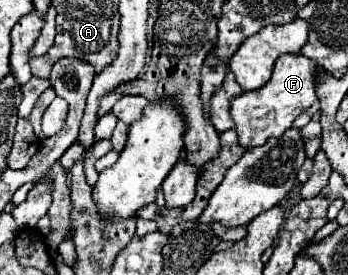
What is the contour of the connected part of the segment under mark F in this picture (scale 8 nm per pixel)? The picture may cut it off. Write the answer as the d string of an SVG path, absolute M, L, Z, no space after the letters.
M300 52L280 56L276 60L274 74L266 86L262 86L260 90L244 92L242 96L232 100L230 114L232 120L236 122L240 144L244 148L250 148L250 146L262 146L270 138L280 138L292 126L296 116L308 110L310 104L316 100L314 88L318 74L320 74L320 66L314 60L302 56Z

